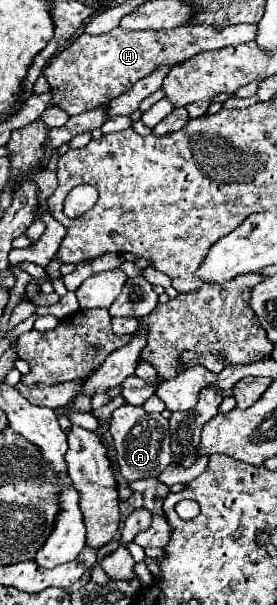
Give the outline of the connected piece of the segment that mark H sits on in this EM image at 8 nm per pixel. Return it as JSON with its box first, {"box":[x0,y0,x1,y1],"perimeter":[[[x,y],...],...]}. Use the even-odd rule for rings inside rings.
{"box":[43,24,257,116],"perimeter":[[[205,24],[201,26],[181,26],[165,32],[149,32],[149,30],[123,30],[115,28],[107,34],[91,36],[81,34],[69,48],[51,58],[43,76],[51,86],[51,102],[49,106],[57,106],[65,110],[69,116],[83,114],[93,110],[109,100],[127,92],[137,80],[145,78],[149,72],[159,66],[175,66],[187,58],[193,58],[205,50],[219,50],[225,46],[235,46],[243,42],[251,42],[257,36],[257,24],[237,24],[223,30],[213,30]]]}

